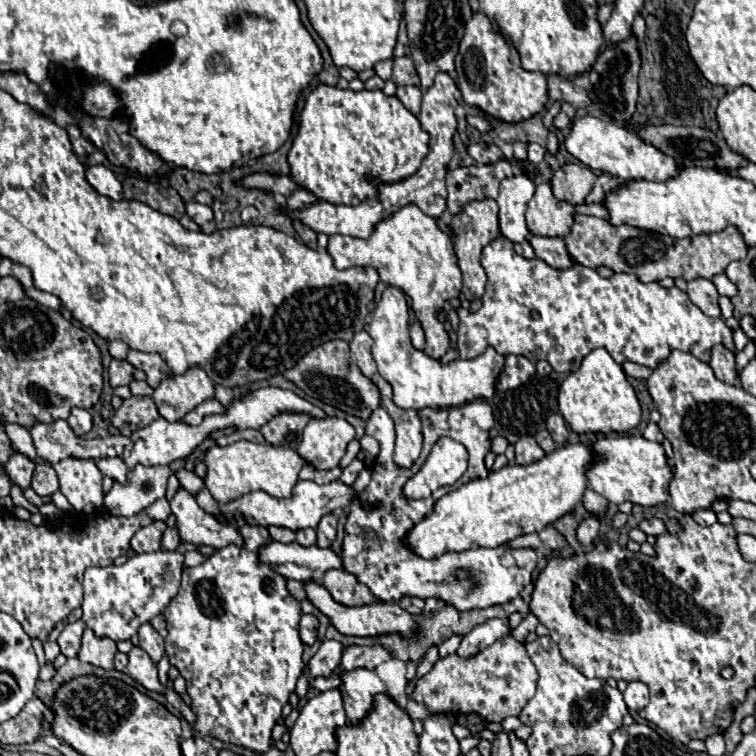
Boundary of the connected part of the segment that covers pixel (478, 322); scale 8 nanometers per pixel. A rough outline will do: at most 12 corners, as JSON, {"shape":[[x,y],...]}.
{"shape":[[483,247],[457,349],[573,373],[597,347],[649,369],[724,343],[677,287]]}

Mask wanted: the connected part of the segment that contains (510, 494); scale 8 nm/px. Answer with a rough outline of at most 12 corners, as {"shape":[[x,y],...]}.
{"shape":[[559,447],[443,495],[403,543],[499,547],[579,505],[591,449]]}

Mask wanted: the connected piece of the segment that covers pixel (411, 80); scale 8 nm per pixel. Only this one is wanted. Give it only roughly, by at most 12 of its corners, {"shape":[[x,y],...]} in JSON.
{"shape":[[411,57],[393,59],[395,85],[419,87]]}

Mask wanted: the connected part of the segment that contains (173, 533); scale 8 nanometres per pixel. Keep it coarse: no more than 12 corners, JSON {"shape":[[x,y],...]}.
{"shape":[[167,529],[161,549],[177,549],[181,537],[177,529]]}

